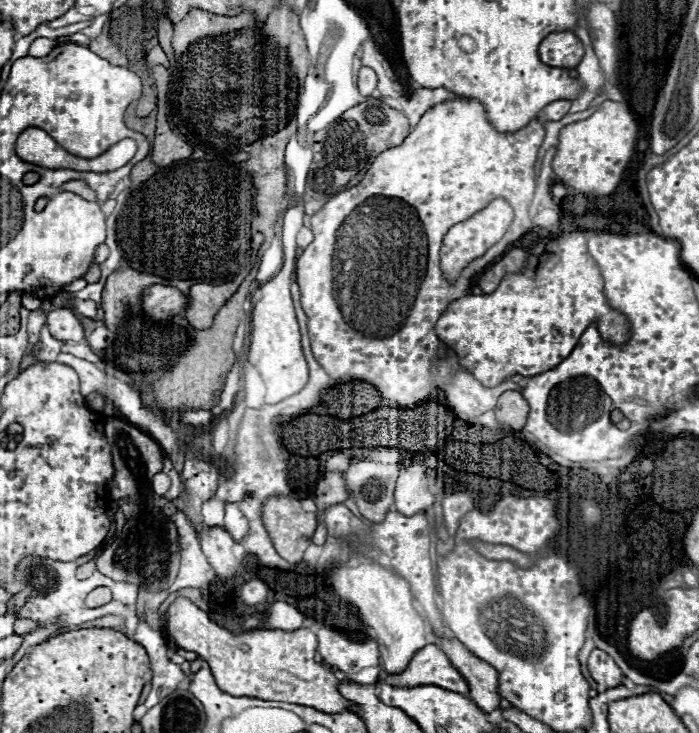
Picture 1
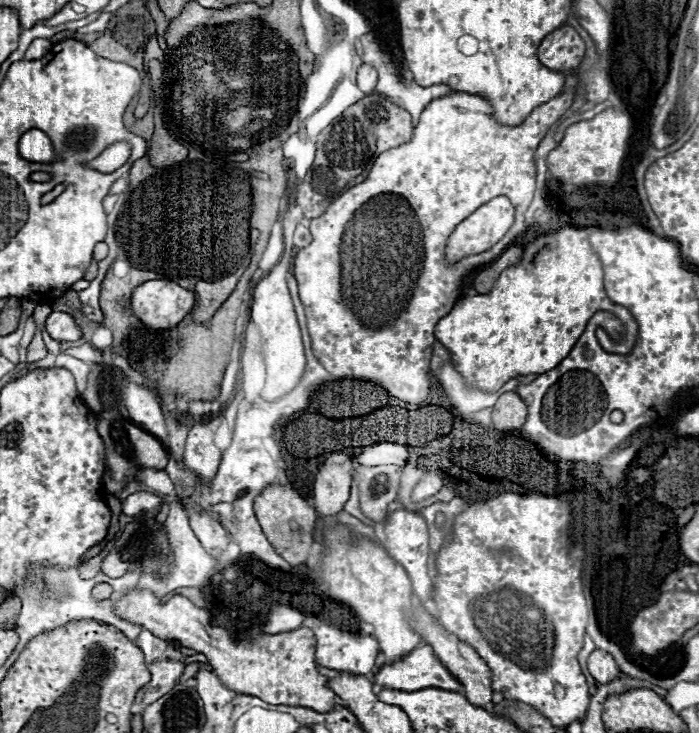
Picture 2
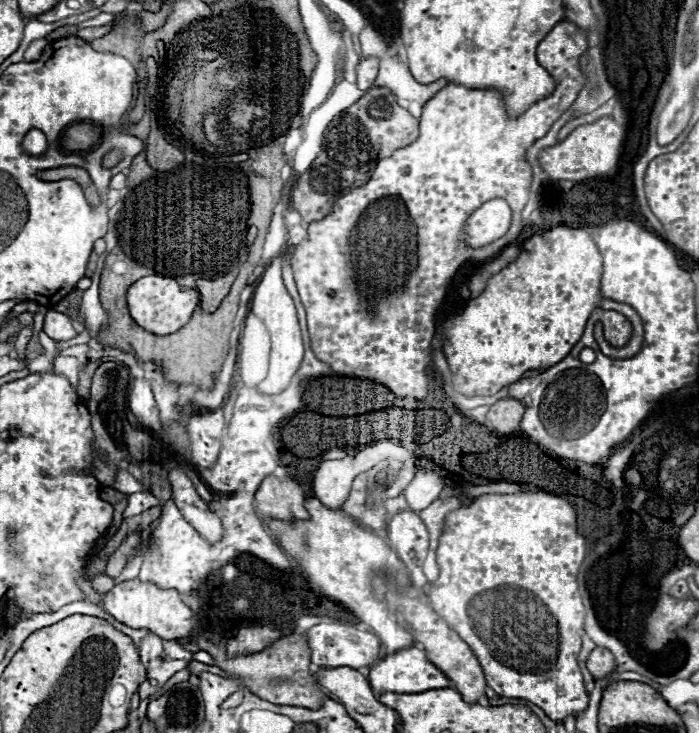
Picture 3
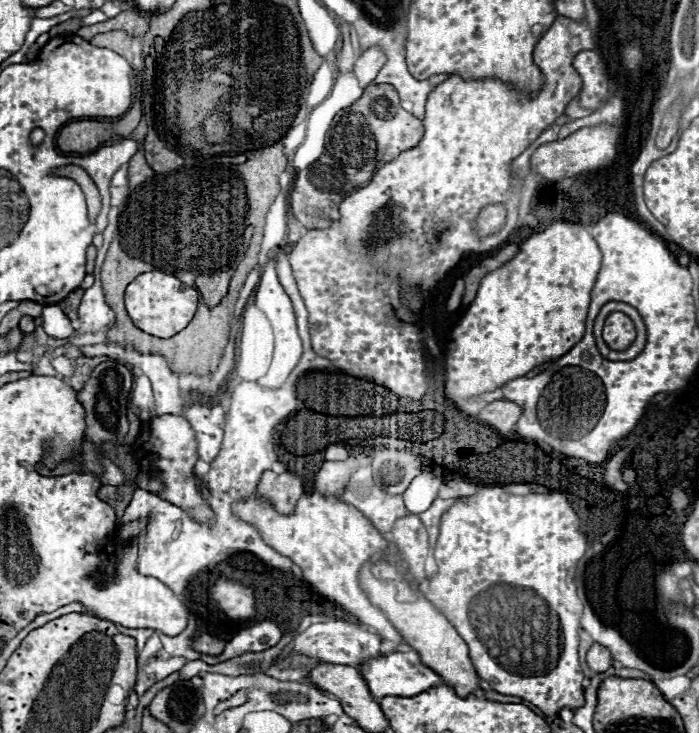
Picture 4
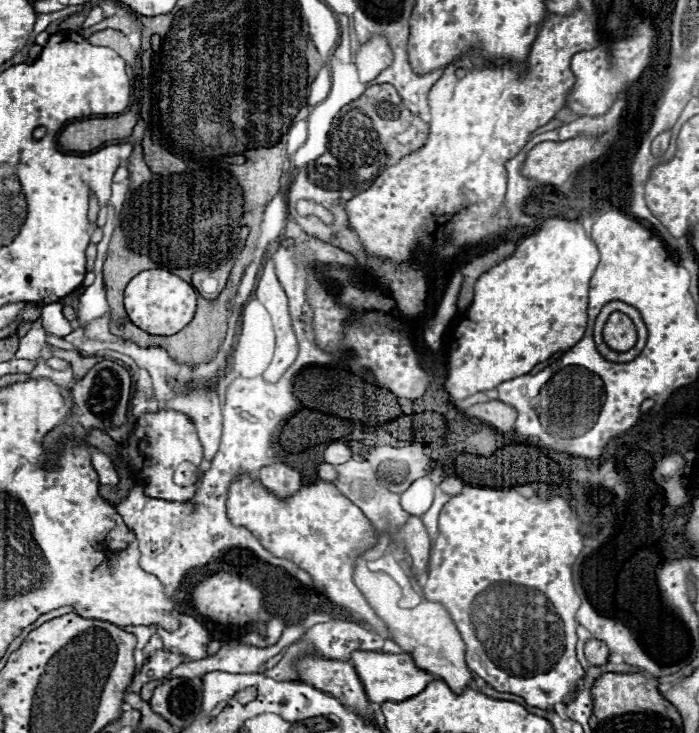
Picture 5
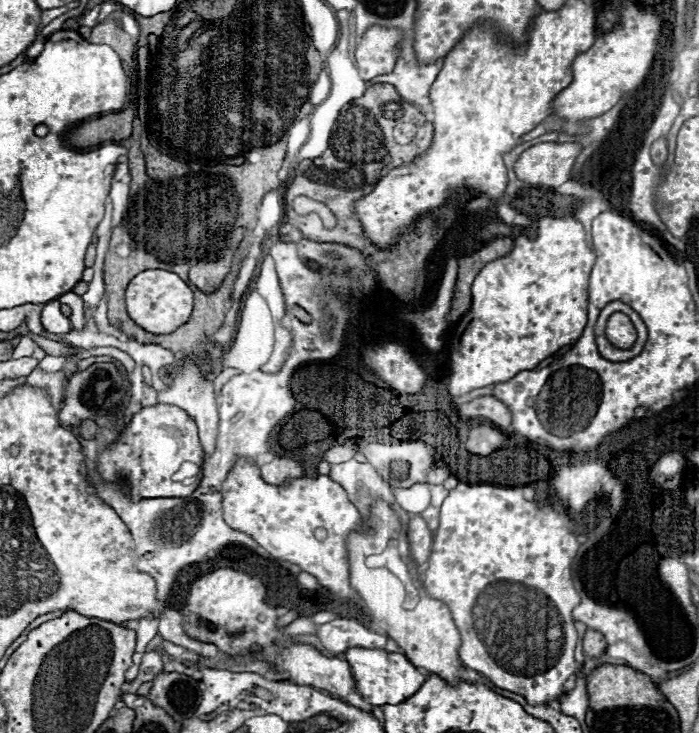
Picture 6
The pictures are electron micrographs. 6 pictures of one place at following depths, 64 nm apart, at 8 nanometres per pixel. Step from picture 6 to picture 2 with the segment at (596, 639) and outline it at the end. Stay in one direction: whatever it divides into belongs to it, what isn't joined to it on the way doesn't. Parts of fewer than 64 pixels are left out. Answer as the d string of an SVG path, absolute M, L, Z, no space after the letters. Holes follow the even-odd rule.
M594 650L590 654L588 670L596 678L596 682L600 682L600 684L608 684L608 682L612 682L612 680L622 676L622 672L616 666L614 658L608 652L604 652L604 650Z

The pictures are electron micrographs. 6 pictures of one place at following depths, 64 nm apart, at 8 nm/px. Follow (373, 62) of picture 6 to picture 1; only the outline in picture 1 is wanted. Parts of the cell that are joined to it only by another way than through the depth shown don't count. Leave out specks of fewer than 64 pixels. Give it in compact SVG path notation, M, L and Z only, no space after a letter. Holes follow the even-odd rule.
M360 68L360 76L358 76L358 90L362 96L372 96L376 88L376 74L370 68Z

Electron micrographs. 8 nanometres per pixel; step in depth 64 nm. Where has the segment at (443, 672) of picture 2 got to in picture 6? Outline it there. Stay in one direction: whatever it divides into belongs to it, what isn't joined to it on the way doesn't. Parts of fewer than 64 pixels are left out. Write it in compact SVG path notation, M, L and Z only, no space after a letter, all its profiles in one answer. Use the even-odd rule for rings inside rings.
M352 648L344 654L344 660L350 664L352 674L356 678L356 688L360 696L372 706L384 706L392 702L404 702L412 694L420 690L424 680L428 678L426 672L418 670L404 654L394 654L376 648Z

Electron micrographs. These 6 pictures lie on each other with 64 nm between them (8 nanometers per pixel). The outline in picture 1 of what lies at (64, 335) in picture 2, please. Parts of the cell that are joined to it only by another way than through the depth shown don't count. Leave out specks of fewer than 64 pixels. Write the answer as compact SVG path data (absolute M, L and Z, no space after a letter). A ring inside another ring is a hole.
M58 308L58 310L48 312L46 324L48 324L52 336L58 340L64 340L64 342L82 342L84 340L84 328L72 310Z

